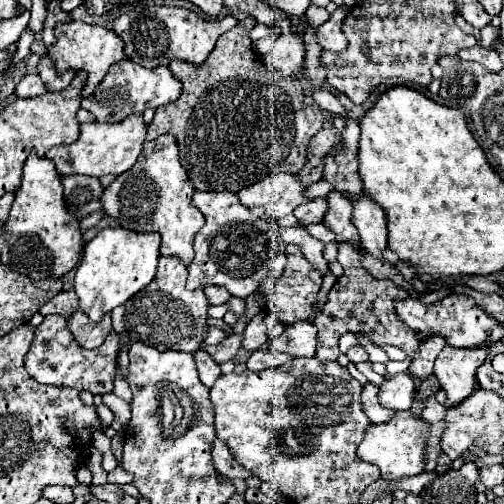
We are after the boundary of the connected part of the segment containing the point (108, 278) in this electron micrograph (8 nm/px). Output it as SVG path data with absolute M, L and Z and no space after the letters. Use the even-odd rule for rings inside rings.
M122 227L102 229L96 237L84 245L82 259L74 275L74 291L78 295L80 309L90 321L100 321L114 307L124 305L134 293L146 287L154 275L160 257L160 235L158 233L134 233Z

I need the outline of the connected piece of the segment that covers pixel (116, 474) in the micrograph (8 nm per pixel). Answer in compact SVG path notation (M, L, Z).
M118 465L112 473L108 473L108 483L116 483L116 485L132 483L132 475L130 475L130 473L126 473L126 471Z

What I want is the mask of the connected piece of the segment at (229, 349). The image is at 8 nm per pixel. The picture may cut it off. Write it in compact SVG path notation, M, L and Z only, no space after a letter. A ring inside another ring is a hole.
M228 335L222 343L218 345L204 345L204 349L212 355L212 359L216 363L226 363L226 361L232 361L240 349L240 341L242 341L242 335Z

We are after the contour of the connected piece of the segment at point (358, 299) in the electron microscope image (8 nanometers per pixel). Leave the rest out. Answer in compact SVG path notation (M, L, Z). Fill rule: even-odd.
M338 243L338 247L337 260L343 268L343 275L330 289L328 303L324 305L322 313L314 319L314 327L318 329L316 357L322 361L334 361L334 357L338 355L338 339L344 333L350 333L350 331L358 333L360 331L360 333L368 335L376 345L400 347L408 355L408 359L412 359L422 341L418 341L418 335L414 333L414 329L410 329L402 319L396 317L394 307L392 307L392 299L385 293L386 281L372 279L372 277L358 279L360 276L371 275L362 267L360 256L354 249L354 245Z

